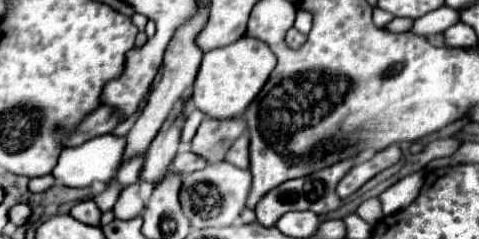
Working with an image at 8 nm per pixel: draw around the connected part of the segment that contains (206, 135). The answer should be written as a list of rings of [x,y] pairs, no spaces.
[[[206,116],[192,140],[192,152],[204,156],[210,164],[220,162],[232,142],[244,132],[246,122],[238,116],[234,120],[210,120]]]

